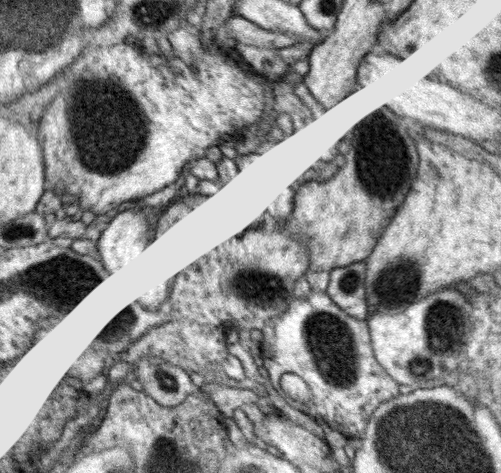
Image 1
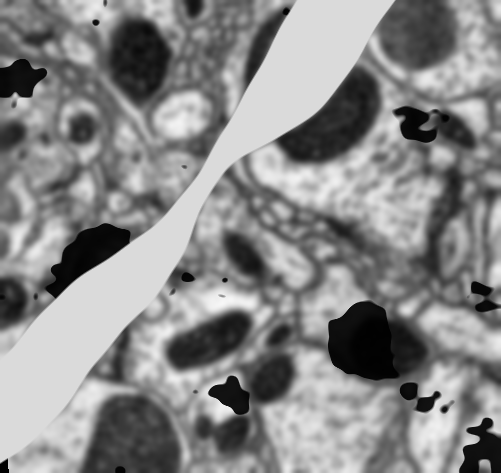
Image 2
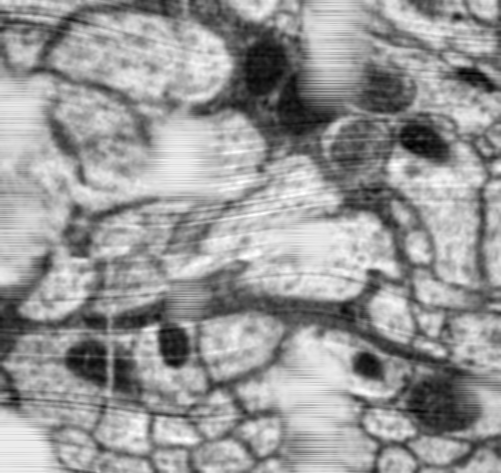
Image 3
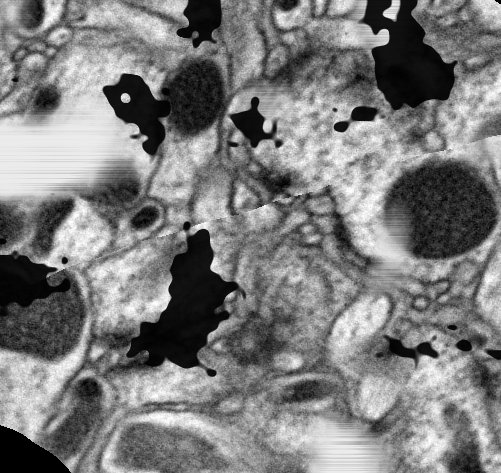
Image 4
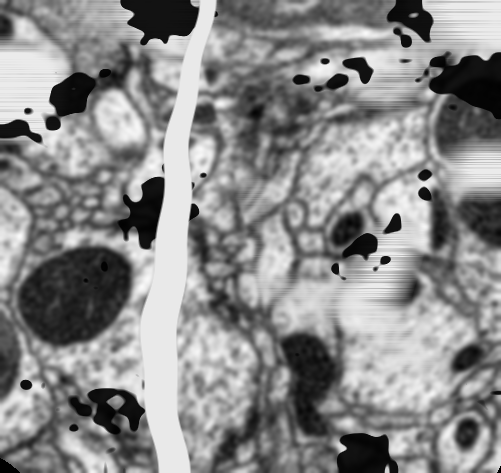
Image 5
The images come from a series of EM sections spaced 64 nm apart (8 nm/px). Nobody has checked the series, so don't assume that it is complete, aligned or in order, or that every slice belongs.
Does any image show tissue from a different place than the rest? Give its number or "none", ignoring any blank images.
3

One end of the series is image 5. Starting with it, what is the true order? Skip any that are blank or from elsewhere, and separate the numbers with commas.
5, 4, 2, 1

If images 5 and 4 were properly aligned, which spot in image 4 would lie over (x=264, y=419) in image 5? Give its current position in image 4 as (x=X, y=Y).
(x=257, y=84)

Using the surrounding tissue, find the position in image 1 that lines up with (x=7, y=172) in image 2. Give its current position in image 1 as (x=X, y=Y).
(x=200, y=468)

